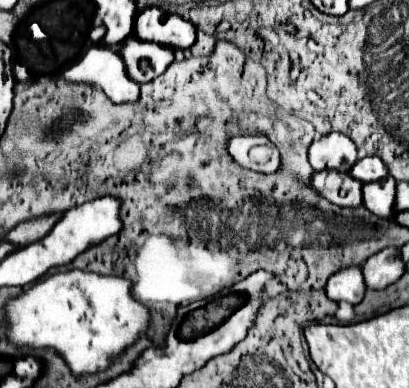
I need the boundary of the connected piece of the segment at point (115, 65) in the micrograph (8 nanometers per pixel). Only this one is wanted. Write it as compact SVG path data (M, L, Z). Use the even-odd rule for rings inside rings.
M91 46L77 64L63 72L63 76L69 82L99 86L115 104L135 102L139 98L139 84L127 78L121 56L107 46Z

